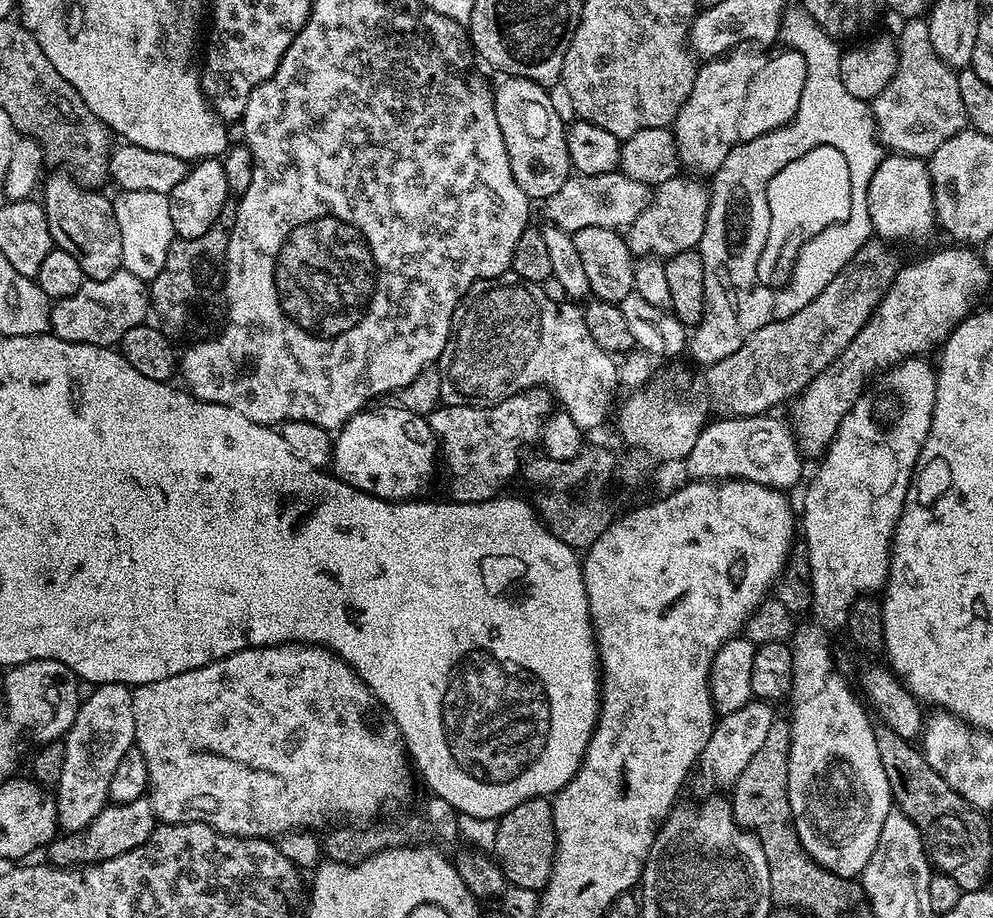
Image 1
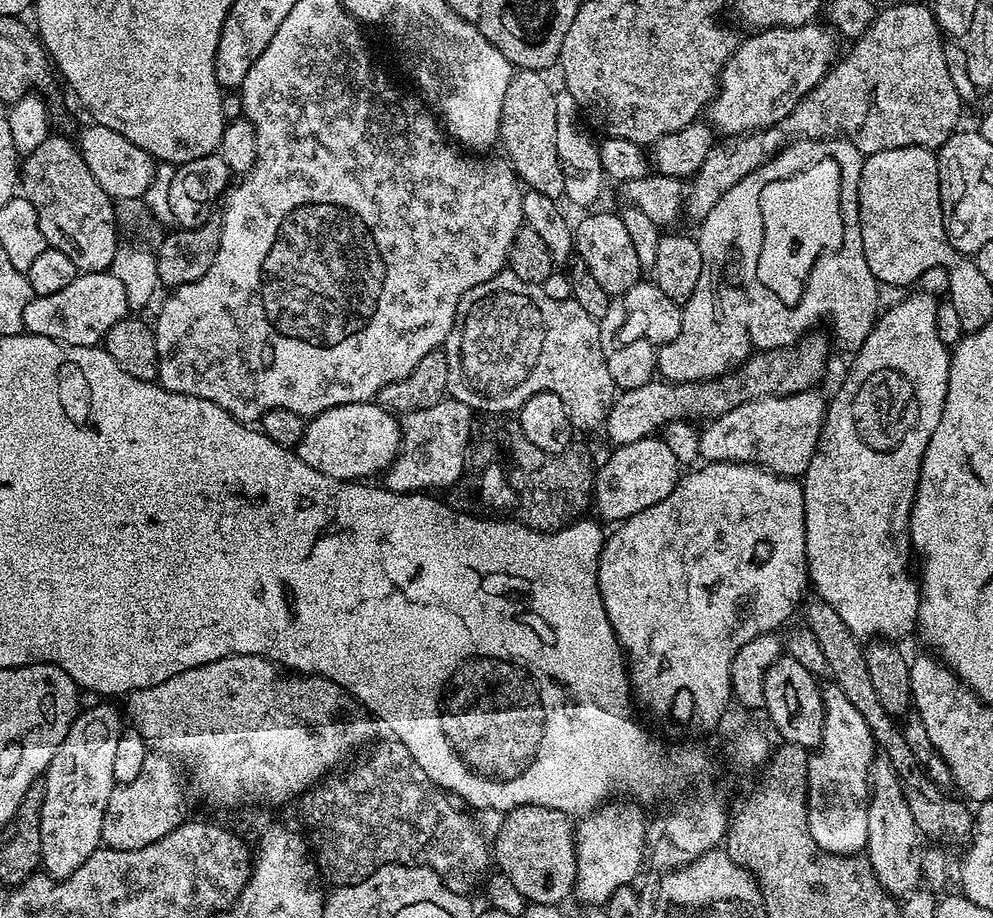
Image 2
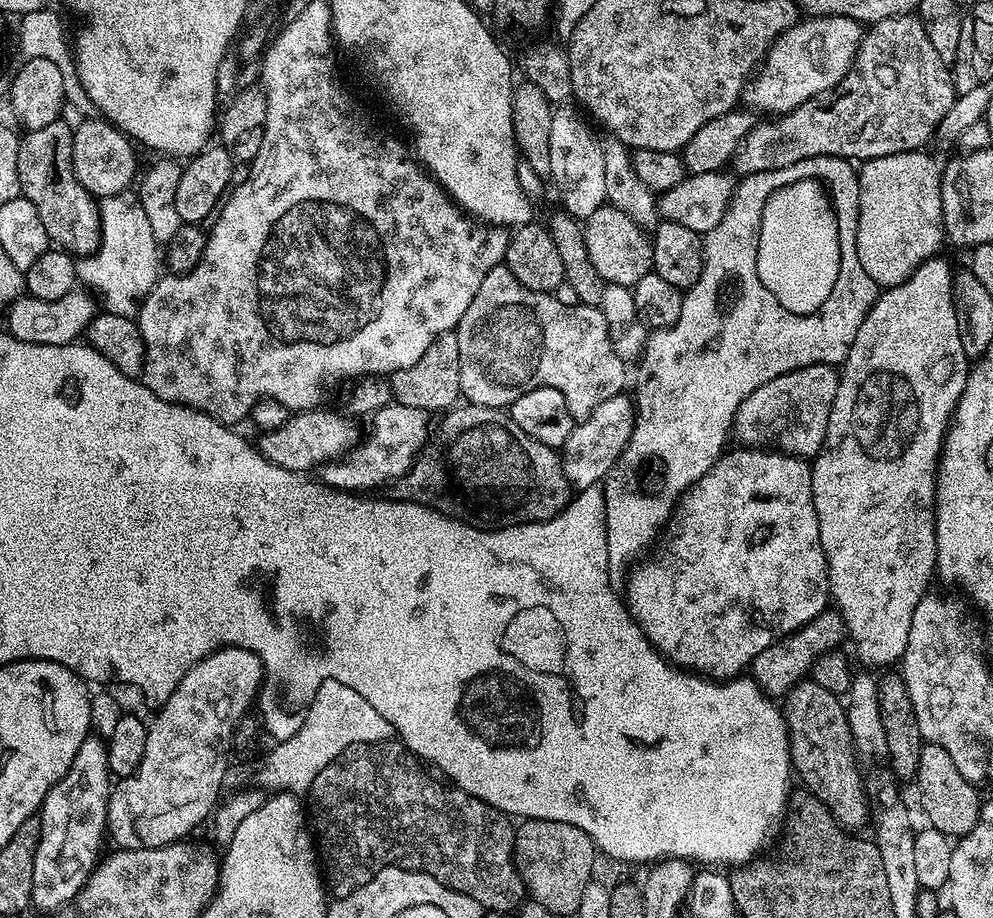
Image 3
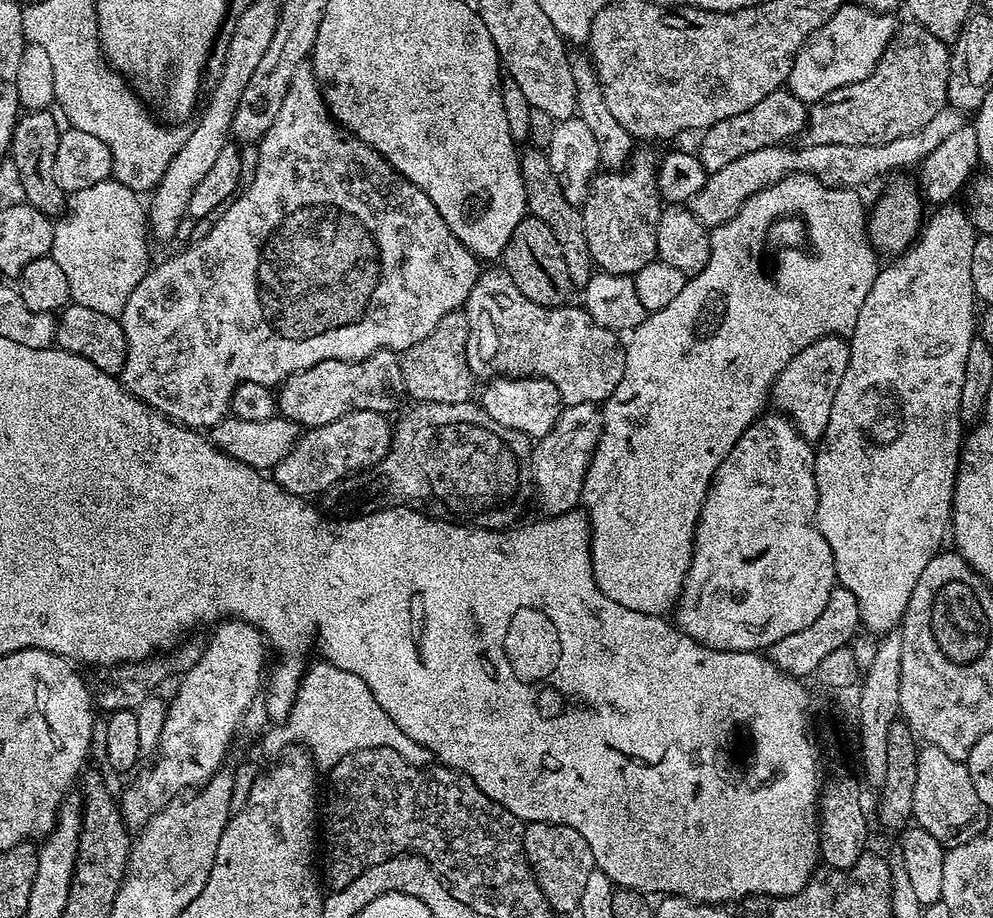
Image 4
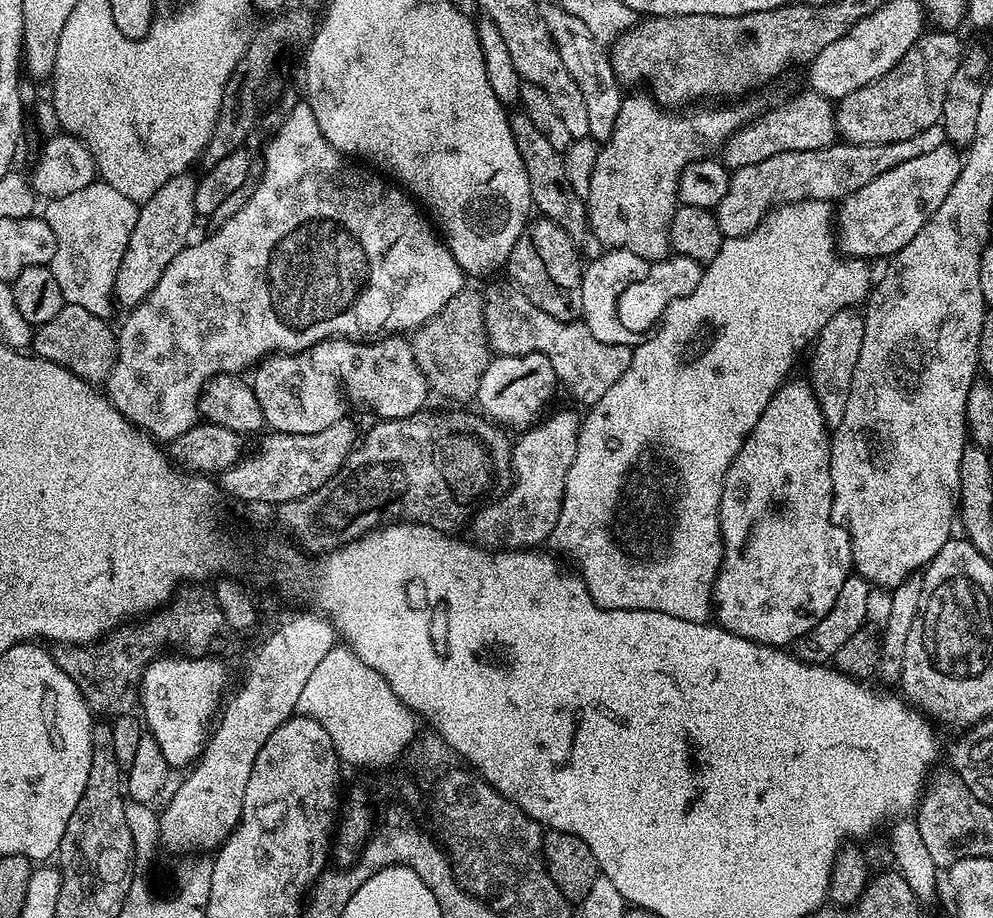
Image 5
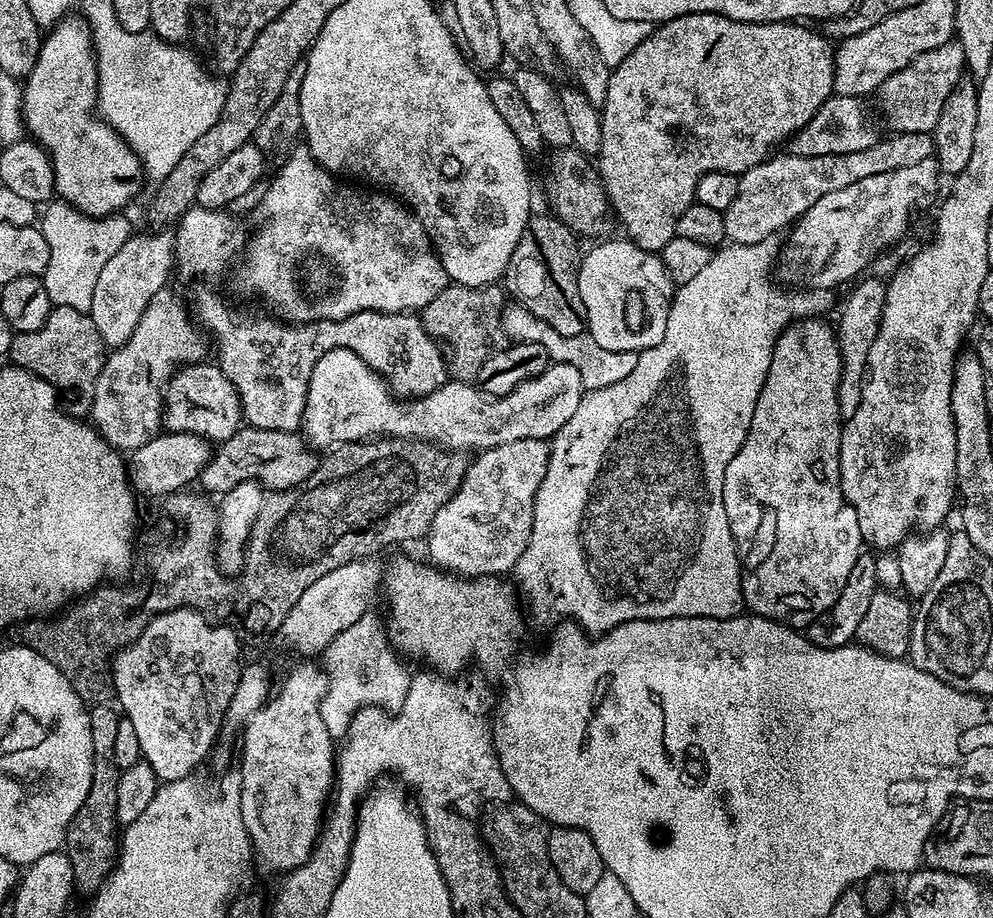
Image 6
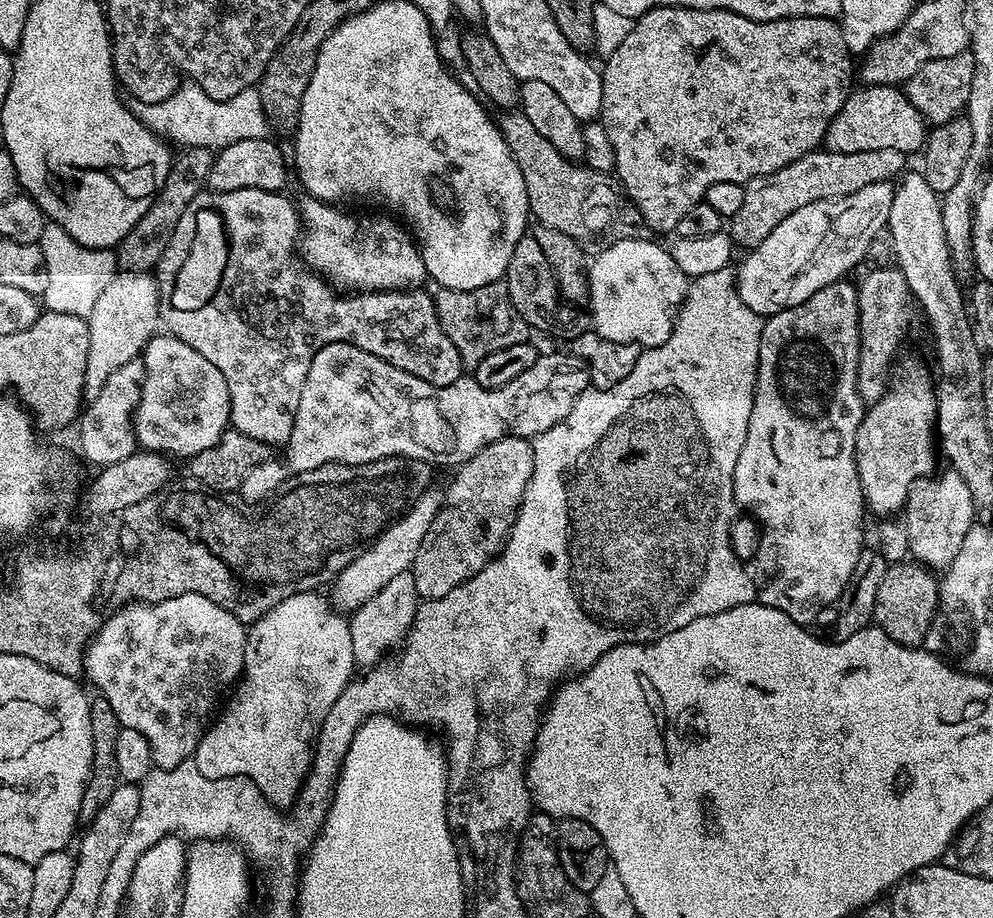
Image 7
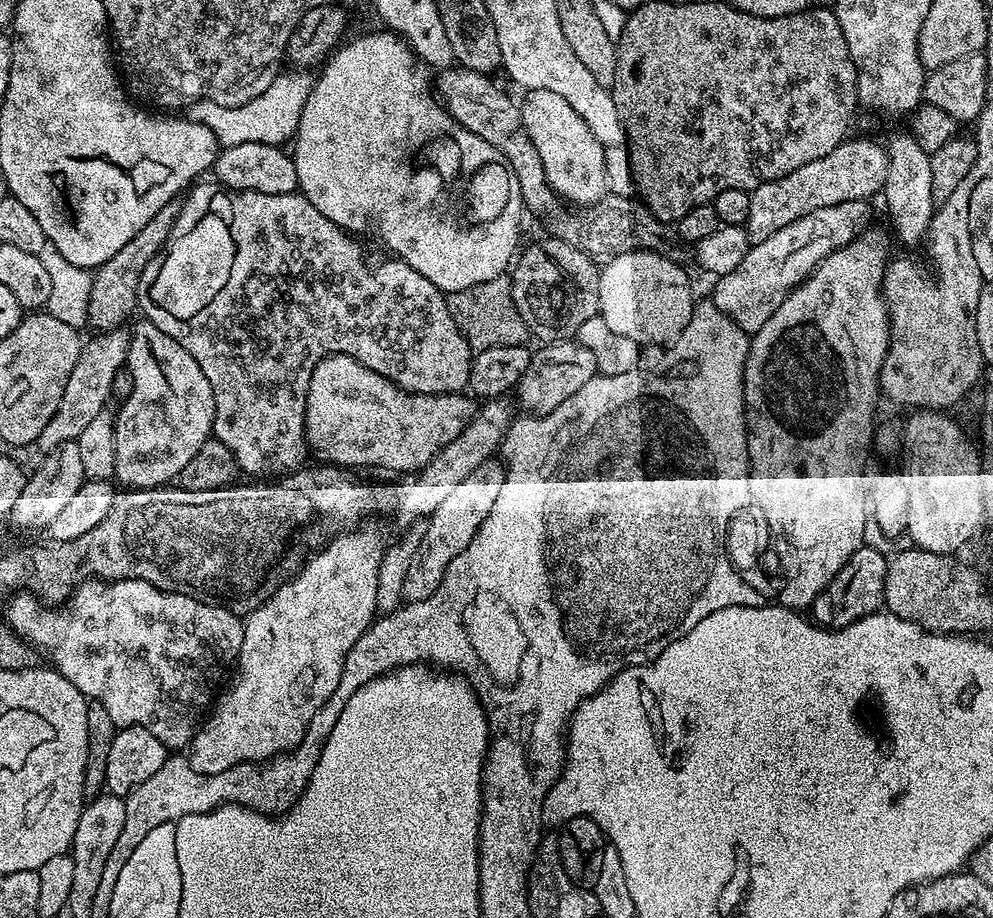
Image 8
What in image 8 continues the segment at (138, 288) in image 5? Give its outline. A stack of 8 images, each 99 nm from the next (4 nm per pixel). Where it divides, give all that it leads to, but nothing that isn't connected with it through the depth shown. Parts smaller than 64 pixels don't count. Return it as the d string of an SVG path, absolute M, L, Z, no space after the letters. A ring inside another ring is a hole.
M123 327L109 328L93 335L96 337L81 347L78 362L74 362L74 370L70 370L66 390L62 390L62 402L58 402L54 418L46 422L46 430L42 430L42 434L36 439L37 449L49 450L62 446L62 442L77 440L82 430L86 430L87 424L109 407L108 400L113 399L114 378L125 367L128 358L129 333L124 331Z

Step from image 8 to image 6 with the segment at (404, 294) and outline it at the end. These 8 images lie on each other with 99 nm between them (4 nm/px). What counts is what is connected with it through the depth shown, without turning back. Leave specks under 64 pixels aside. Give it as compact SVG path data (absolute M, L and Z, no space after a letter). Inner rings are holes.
M193 206L180 217L174 232L174 276L180 279L181 286L192 299L190 308L195 319L214 341L215 359L238 390L243 419L251 427L297 431L302 424L310 374L314 374L318 358L335 348L354 350L354 354L383 376L389 388L401 398L425 396L448 383L450 377L448 367L444 365L444 353L425 330L419 315L359 312L341 320L315 320L299 325L279 318L259 320L256 316L239 316L230 305L223 304L220 301L220 279L232 255L241 251L246 240L239 218L232 214L219 208Z

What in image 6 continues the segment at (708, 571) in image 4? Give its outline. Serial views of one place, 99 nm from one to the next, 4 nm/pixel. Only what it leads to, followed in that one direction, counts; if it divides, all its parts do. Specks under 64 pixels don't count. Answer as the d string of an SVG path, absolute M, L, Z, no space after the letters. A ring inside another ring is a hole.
M805 318L794 320L785 328L774 346L774 354L770 358L770 370L766 374L766 382L762 386L762 394L758 394L758 402L754 406L754 418L750 418L750 430L734 458L730 458L730 466L726 466L726 478L722 482L722 502L726 502L726 518L730 522L730 530L734 534L736 551L740 553L743 571L740 574L740 589L744 595L744 608L749 613L765 616L768 620L779 620L797 630L817 620L823 612L828 612L834 602L842 594L846 586L846 578L850 578L850 570L858 562L866 541L858 526L858 514L854 506L844 499L844 491L840 485L840 447L842 446L842 430L844 425L838 406L838 382L844 369L840 357L840 347L836 341L836 330L831 323L820 320L824 318Z

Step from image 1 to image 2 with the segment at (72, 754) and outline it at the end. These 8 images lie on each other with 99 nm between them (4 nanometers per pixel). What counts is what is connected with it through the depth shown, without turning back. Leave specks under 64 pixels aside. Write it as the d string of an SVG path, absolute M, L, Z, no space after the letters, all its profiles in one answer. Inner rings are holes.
M107 702L82 710L51 758L43 779L45 798L41 814L40 855L41 865L47 875L56 879L69 877L101 847L102 822L111 807L112 792L116 785L115 751L124 731L122 722L121 711L119 714Z

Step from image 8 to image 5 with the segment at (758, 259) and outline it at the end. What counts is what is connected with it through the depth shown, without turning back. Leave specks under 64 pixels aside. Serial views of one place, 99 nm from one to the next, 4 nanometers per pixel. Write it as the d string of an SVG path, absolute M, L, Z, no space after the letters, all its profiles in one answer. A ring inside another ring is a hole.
M946 142L927 154L910 158L910 162L902 162L902 166L894 166L894 170L886 170L886 174L878 174L862 190L854 190L854 194L839 201L834 212L834 235L839 251L845 257L865 262L872 262L875 256L895 257L926 226L934 210L942 206L963 165L961 149Z

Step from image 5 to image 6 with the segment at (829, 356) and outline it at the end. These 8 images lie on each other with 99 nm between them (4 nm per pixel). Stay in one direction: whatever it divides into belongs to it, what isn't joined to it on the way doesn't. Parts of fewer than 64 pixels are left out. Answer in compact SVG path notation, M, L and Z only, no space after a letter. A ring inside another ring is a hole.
M883 279L881 281L863 280L851 285L852 293L845 298L844 305L840 308L840 321L835 321L834 324L840 357L844 363L844 369L838 382L838 406L840 415L844 418L852 416L854 410L858 410L858 402L862 398L864 378L868 370L870 346L874 346L874 338L878 334L884 305L885 281Z

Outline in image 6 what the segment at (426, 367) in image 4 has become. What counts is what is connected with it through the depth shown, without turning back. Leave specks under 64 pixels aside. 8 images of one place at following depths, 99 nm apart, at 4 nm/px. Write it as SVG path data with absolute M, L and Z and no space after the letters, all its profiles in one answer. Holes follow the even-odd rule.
M449 283L448 287L420 309L418 315L429 336L440 345L444 365L454 380L472 382L477 379L484 363L509 343L504 333L502 314L506 307L506 292L499 283L466 286Z

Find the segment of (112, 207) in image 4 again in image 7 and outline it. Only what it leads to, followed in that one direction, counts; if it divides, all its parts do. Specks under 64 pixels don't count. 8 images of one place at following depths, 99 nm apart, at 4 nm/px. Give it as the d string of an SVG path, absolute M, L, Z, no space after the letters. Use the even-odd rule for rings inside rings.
M45 223L38 241L46 259L49 281L42 297L43 307L60 314L74 314L87 319L102 288L108 285L118 271L116 253L108 248L82 247L74 242L57 224Z

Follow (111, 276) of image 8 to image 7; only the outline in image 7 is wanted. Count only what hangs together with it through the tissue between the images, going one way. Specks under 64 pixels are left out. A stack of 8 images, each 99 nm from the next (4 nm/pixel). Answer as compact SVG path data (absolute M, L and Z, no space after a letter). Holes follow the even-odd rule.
M186 148L173 159L170 174L166 174L166 182L162 182L150 210L146 210L146 214L138 218L130 234L126 234L126 238L122 238L115 249L117 265L123 271L151 273L155 269L174 230L178 230L182 214L186 214L186 206L194 202L197 194L205 191L213 159L214 152L211 148Z

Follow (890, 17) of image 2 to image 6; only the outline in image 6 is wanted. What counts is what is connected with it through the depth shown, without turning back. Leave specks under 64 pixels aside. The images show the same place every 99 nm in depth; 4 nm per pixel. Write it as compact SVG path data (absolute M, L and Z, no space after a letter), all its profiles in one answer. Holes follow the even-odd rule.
M949 42L938 46L938 50L926 50L926 54L918 54L918 58L898 70L898 74L890 74L890 78L886 78L886 82L882 82L878 89L878 97L880 96L880 108L892 127L891 131L931 134L936 129L946 98L950 98L950 90L954 90L965 72L962 46L959 42Z

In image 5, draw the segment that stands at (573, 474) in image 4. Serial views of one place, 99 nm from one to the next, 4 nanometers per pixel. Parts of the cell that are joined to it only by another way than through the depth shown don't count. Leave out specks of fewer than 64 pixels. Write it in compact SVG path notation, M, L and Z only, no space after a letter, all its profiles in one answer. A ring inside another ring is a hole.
M558 412L550 416L521 431L520 441L517 439L513 443L512 489L501 498L500 504L481 507L471 517L471 539L480 547L489 550L532 550L551 537L562 506L566 474L576 453L582 416L576 412Z

